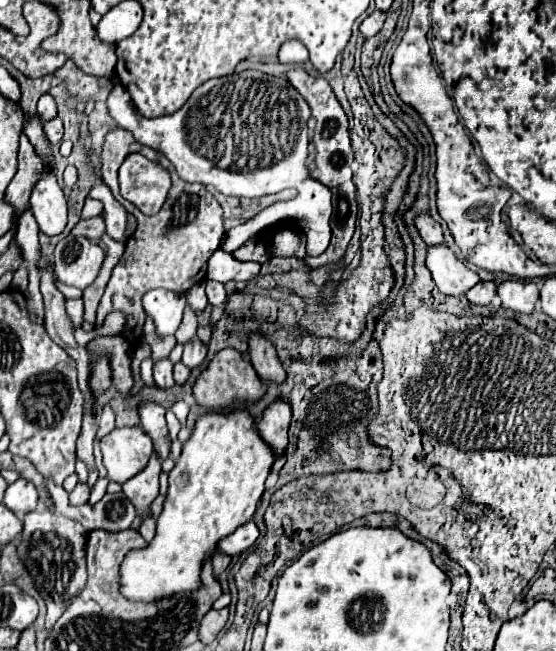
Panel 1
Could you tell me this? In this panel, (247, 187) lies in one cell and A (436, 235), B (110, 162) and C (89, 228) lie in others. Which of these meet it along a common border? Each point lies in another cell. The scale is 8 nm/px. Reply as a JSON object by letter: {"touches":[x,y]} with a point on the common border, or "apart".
{"A":"apart","B":{"touches":[131,133]},"C":"apart"}

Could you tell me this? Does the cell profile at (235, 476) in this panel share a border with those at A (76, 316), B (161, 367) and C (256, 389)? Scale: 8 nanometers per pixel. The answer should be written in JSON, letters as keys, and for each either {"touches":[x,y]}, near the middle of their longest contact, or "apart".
{"A":"apart","B":"apart","C":{"touches":[221,412]}}

